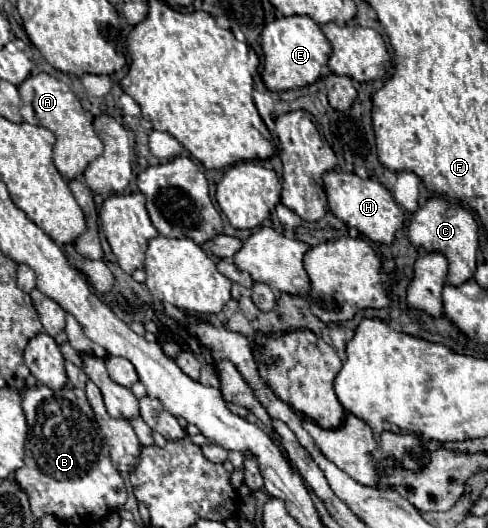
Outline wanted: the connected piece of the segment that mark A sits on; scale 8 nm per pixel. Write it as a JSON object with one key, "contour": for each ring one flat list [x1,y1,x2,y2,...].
{"contour":[[38,73,38,75,28,77,22,85,18,85,18,91,22,97,24,121,42,125,56,135,54,165,60,171,60,175,66,181,78,179,86,171,90,161,94,161,102,153,102,141,94,133,90,113,82,109,80,101,76,99,76,95,70,91,70,87,66,83,58,81,56,77,52,77,48,73]]}

